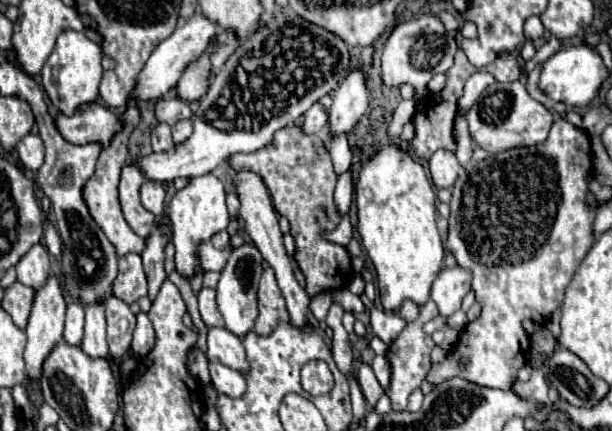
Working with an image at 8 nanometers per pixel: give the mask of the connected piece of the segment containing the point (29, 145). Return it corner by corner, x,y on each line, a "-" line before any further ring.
26,135
18,145
16,151
20,155
20,161
24,163
26,169
38,171
40,165
44,163
44,143
38,135

